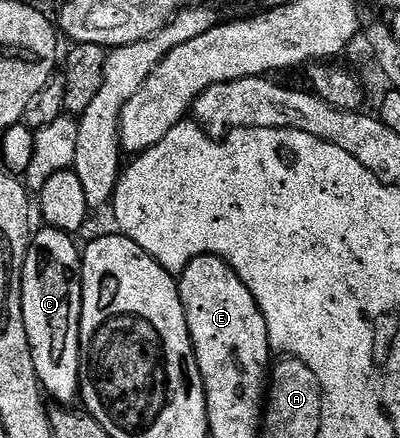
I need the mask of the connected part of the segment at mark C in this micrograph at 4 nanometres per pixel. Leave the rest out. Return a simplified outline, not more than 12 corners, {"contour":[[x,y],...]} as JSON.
{"contour":[[42,226],[22,321],[45,395],[80,396],[82,252]]}

